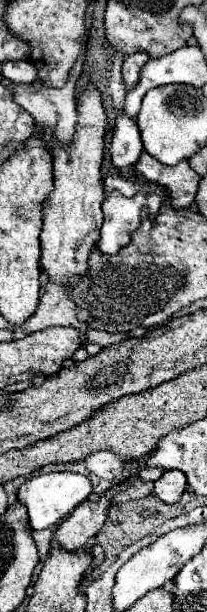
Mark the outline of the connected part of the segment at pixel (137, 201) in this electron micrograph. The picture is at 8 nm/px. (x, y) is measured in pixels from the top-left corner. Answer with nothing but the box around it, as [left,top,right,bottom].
[97,186,165,254]

